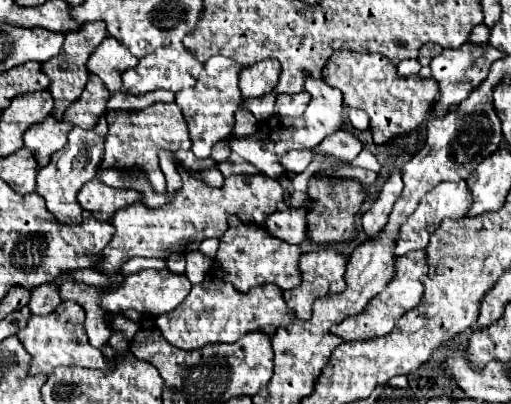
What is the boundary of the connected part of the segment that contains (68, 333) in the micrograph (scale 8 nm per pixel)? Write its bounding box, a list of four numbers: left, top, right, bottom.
[16,301,110,375]

